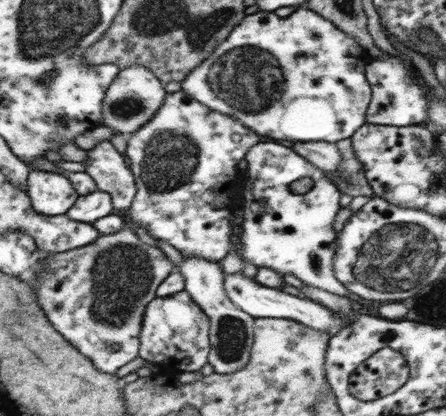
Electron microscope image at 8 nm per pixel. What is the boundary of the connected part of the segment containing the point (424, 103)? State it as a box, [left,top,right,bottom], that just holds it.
[365,53,428,127]

